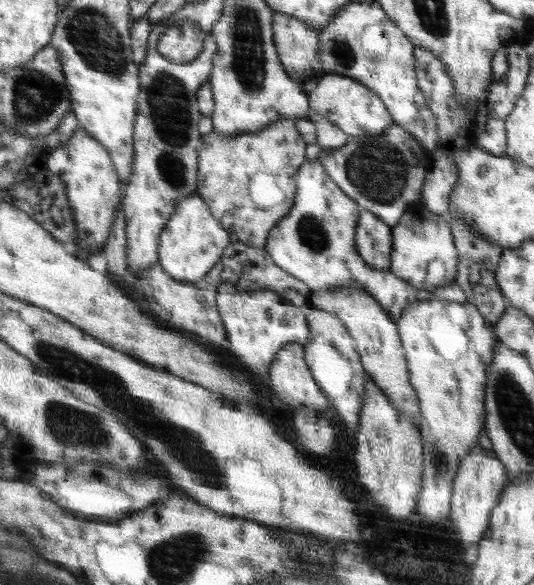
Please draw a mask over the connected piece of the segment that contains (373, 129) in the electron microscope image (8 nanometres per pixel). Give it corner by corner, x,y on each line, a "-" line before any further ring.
325,74
318,86
307,95
310,98
310,110
317,112
319,116
325,116
350,136
381,135
394,122
382,97
367,85
348,76

